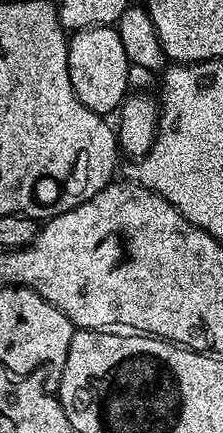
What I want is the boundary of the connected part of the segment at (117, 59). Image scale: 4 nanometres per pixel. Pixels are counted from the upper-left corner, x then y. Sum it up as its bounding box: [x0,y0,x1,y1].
[68,27,130,114]

